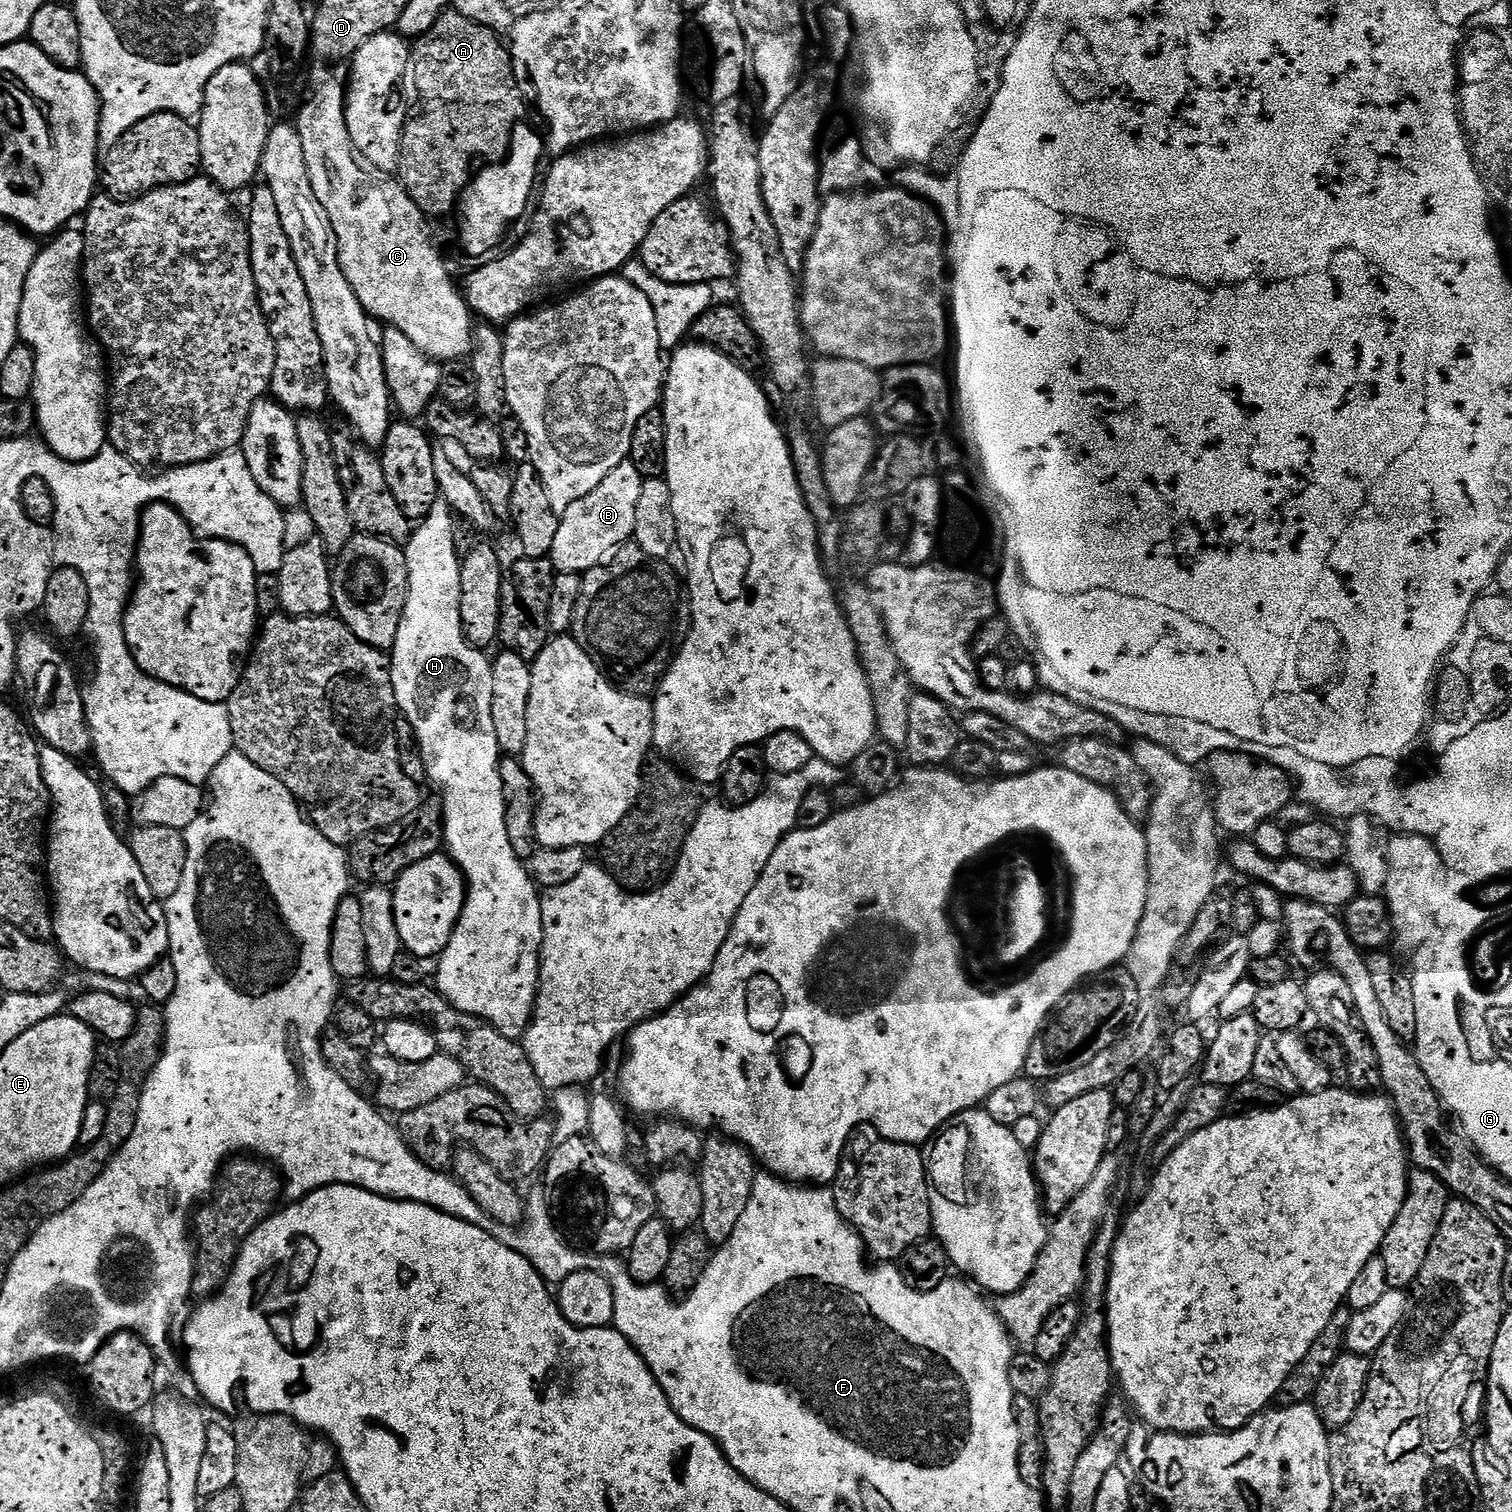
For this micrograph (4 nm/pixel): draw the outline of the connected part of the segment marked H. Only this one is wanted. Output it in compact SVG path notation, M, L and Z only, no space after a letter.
M438 502L435 506L432 507L430 510L430 514L426 517L424 517L423 520L419 521L415 525L414 531L412 533L412 537L409 538L407 545L406 545L406 551L408 553L408 597L406 598L406 604L404 605L404 613L402 614L402 622L398 626L398 638L394 642L394 646L392 649L390 649L390 663L392 665L392 681L394 682L394 694L396 695L396 706L399 712L399 715L401 717L404 716L406 719L408 719L407 727L410 729L413 736L416 737L416 747L420 749L420 757L424 760L424 765L426 766L426 770L428 771L428 780L431 781L431 783L436 783L438 787L440 787L440 792L438 792L439 799L443 800L444 802L444 844L446 845L446 852L447 855L451 856L452 861L455 862L460 868L460 871L464 873L464 879L466 881L466 895L464 897L464 909L462 910L462 914L458 918L458 922L456 923L456 928L452 932L452 937L450 938L450 942L446 947L444 947L443 952L440 953L438 957L438 963L440 963L440 969L435 969L434 972L434 987L437 992L440 992L448 999L449 1002L452 1003L452 1005L457 1008L458 1010L462 1010L466 1014L470 1014L471 1016L479 1016L481 1020L487 1020L491 1023L493 1028L496 1028L501 1032L503 1036L506 1038L510 1038L511 1040L520 1040L521 1037L523 1037L524 1029L528 1027L528 1024L532 1020L532 1013L536 1007L536 993L540 987L540 947L542 946L542 942L544 941L544 931L542 930L542 906L540 905L542 896L541 893L538 891L538 885L535 880L532 879L525 861L521 860L519 856L516 856L514 854L514 846L510 846L510 838L506 838L506 818L504 817L504 791L502 790L502 778L500 777L500 761L502 759L502 753L500 750L500 747L498 746L498 738L494 734L494 714L492 713L492 703L494 702L494 674L492 673L492 660L489 659L481 649L472 647L471 644L469 644L468 639L464 636L464 627L462 626L462 618L460 617L460 561L461 557L458 555L456 556L456 528L454 525L452 525L452 520L454 521L454 513L451 508L448 507L447 504L443 502Z

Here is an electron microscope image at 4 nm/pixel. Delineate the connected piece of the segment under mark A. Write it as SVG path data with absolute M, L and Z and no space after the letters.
M455 10L444 12L442 18L434 22L433 29L411 45L410 76L413 81L416 79L420 113L409 115L404 125L398 180L425 216L444 216L455 204L457 207L477 165L481 162L498 164L509 155L512 132L516 124L525 119L524 96L520 93L521 85L512 69L512 57L508 55L503 39Z

